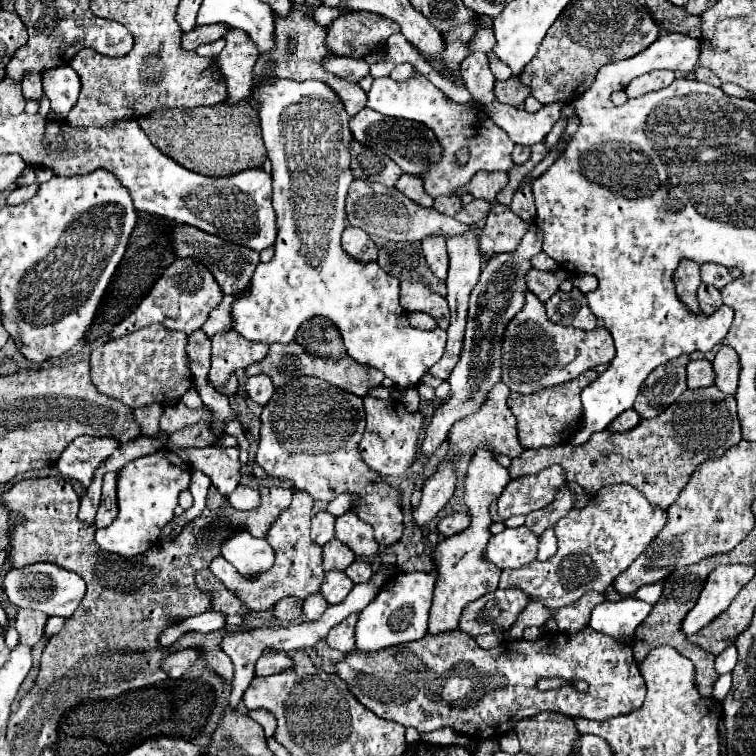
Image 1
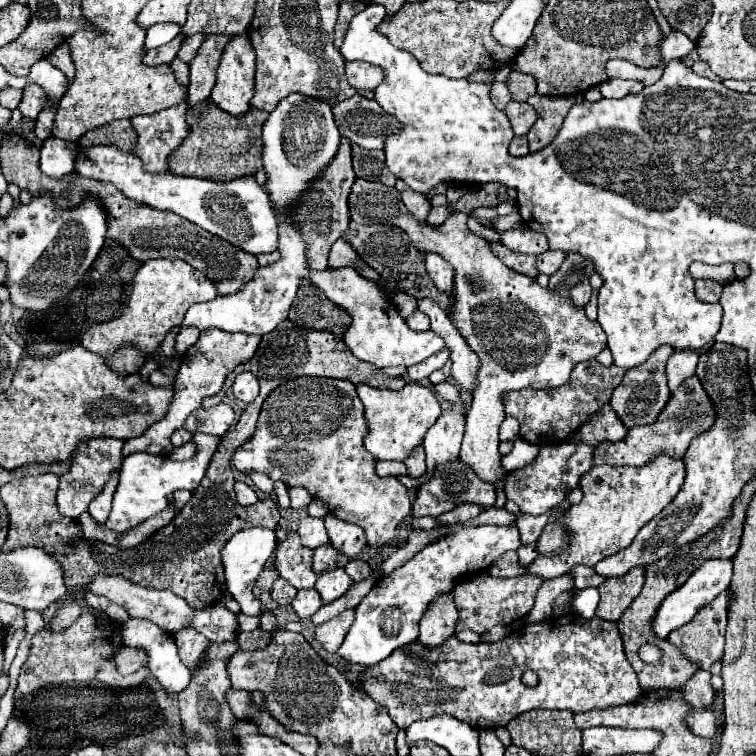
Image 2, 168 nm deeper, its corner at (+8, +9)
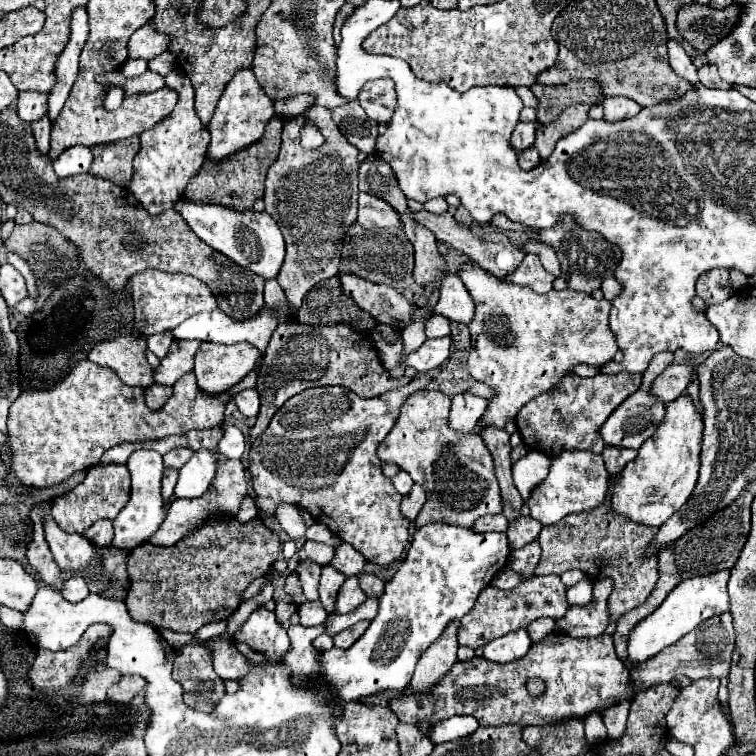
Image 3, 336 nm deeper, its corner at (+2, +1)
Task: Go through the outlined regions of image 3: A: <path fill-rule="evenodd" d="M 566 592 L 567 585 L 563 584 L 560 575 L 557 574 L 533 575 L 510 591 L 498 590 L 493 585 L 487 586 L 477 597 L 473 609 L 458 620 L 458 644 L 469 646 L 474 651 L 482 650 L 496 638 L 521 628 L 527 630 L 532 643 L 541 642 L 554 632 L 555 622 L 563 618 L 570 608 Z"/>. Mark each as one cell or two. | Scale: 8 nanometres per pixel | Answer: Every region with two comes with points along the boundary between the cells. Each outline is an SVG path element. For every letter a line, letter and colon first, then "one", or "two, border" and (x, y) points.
A: two, border (555, 621), (551, 617), (542, 616), (534, 619), (526, 628)

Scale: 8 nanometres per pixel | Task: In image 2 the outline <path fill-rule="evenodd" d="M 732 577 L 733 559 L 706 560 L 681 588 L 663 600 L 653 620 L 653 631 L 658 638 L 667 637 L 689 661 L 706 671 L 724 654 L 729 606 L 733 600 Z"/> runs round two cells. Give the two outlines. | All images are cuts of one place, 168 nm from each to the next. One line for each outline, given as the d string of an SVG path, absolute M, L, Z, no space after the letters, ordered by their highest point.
M712 559L706 560L698 570L695 570L687 579L687 582L669 594L653 620L653 631L658 638L668 637L672 630L678 630L693 620L701 608L713 602L718 595L724 593L725 589L730 589L733 577L733 559Z
M725 589L724 593L718 595L713 602L710 602L701 611L697 612L691 622L681 626L678 630L672 630L667 637L671 642L681 650L689 661L694 661L700 669L708 671L710 666L718 659L722 659L726 641L726 629L728 624L729 606L733 600L733 591Z

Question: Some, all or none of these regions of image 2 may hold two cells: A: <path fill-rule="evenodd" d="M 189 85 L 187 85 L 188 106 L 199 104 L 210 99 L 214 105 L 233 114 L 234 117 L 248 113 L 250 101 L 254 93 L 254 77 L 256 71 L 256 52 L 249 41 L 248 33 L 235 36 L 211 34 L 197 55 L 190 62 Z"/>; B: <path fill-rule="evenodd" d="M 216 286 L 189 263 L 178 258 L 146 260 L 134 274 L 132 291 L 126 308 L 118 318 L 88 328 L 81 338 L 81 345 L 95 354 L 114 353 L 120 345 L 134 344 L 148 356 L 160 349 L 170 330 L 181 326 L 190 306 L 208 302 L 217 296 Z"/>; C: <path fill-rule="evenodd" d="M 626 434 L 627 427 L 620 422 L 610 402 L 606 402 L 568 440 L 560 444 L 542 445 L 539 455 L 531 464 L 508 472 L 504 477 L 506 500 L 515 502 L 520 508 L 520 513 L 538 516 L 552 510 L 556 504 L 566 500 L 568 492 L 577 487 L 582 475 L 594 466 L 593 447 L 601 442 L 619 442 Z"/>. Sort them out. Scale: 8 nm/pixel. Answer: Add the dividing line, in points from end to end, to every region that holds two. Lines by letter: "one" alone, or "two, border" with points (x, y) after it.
A: two, border (232, 37), (220, 54), (215, 82), (209, 95), (210, 98)
B: one
C: two, border (565, 442), (584, 442), (594, 446)

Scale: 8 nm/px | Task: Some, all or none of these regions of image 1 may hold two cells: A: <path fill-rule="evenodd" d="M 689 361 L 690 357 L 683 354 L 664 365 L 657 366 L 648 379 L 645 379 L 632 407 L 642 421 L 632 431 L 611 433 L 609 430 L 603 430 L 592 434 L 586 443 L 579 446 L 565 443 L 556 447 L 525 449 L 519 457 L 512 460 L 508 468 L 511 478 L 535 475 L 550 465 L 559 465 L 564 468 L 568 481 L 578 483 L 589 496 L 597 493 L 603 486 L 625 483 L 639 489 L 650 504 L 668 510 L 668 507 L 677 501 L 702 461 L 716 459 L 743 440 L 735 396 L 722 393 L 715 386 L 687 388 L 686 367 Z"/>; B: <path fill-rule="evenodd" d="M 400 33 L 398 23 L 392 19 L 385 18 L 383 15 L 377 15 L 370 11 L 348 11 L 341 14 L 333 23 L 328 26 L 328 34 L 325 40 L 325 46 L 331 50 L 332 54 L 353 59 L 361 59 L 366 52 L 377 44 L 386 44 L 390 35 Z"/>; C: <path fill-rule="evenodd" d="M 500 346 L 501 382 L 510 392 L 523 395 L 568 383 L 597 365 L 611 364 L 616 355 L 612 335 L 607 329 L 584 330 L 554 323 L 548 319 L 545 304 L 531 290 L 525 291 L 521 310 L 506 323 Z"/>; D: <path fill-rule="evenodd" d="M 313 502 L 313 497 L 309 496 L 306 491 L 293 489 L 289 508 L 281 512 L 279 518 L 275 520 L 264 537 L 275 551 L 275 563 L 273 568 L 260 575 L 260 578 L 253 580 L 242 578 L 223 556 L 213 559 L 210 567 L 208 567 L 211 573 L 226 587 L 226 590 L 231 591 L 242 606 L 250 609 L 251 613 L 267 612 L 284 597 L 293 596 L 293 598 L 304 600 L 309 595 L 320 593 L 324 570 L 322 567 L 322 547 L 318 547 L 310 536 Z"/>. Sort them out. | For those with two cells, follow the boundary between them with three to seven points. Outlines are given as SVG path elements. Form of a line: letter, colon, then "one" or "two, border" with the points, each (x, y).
A: two, border (688, 388), (658, 415), (642, 420)
B: one
C: one
D: one

